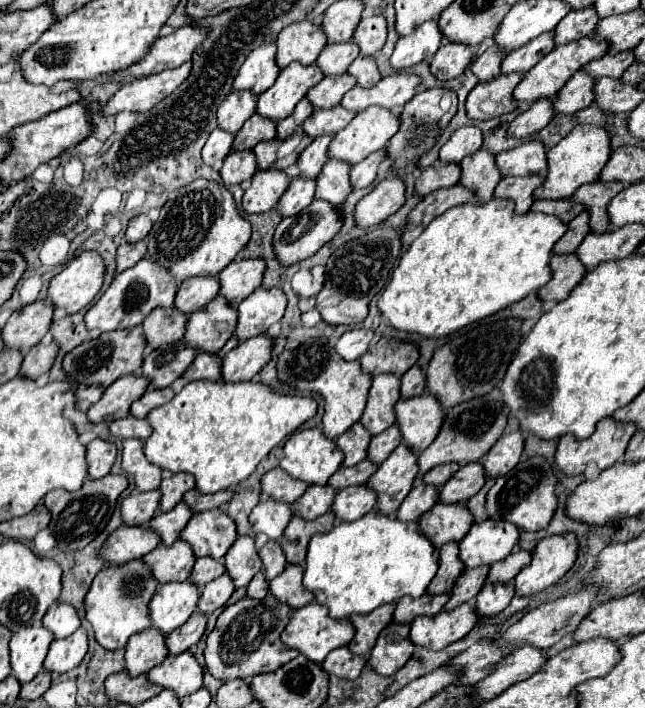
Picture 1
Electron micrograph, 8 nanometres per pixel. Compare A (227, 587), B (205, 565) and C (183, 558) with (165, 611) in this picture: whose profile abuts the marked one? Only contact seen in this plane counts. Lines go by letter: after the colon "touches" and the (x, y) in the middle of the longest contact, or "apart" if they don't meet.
A: touches (199, 598)
B: touches (194, 583)
C: touches (174, 581)

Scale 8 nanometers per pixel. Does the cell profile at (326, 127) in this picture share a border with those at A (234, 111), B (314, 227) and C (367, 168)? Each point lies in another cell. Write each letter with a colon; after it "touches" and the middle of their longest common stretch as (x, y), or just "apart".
A: apart
B: apart
C: apart

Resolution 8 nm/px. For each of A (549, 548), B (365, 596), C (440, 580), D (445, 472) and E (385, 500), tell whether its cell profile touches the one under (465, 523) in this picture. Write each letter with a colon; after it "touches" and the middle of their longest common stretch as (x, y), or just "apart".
A: apart
B: touches (426, 535)
C: touches (447, 543)
D: apart
E: apart

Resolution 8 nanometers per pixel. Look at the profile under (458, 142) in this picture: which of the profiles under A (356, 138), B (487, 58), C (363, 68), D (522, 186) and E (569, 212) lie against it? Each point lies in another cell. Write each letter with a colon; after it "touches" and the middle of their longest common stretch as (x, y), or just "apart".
A: apart
B: apart
C: apart
D: apart
E: apart

